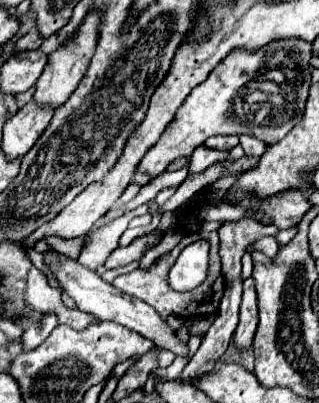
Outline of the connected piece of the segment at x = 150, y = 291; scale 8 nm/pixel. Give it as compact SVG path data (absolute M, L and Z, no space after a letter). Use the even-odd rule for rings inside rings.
M218 232L186 234L174 250L160 254L160 256L156 258L156 262L154 262L148 270L138 268L138 270L134 270L134 272L130 272L130 274L118 276L112 284L114 284L118 290L122 290L122 292L126 292L126 294L132 294L132 296L148 302L148 304L160 314L160 318L164 318L164 320L166 320L168 316L178 316L178 318L184 318L184 320L188 320L188 318L206 318L206 316L212 316L212 314L218 312L218 306L220 306L218 302L220 302L222 292L224 292L224 276L222 276L222 270L220 270L220 254L218 254L218 250L220 250ZM200 238L208 238L208 240L210 240L210 272L208 272L208 278L206 278L198 288L194 288L194 290L176 292L176 290L172 290L172 288L168 286L168 272L170 272L170 268L174 266L174 262L176 262L176 258L178 258L178 254L182 252L182 248L188 246L188 244L192 244L192 242L196 242L196 240L200 240Z

